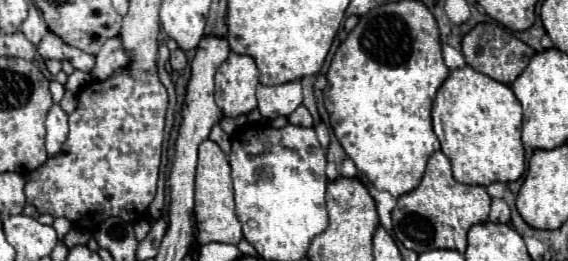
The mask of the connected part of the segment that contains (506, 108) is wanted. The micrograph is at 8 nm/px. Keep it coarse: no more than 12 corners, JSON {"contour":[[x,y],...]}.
{"contour":[[470,66],[444,80],[434,132],[458,182],[524,174],[522,106]]}

